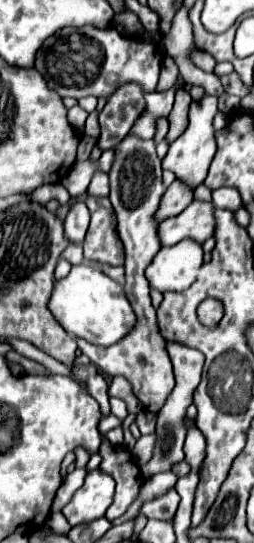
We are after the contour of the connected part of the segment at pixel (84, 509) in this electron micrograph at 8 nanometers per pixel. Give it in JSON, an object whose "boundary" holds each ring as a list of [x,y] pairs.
{"boundary":[[[100,469],[90,471],[86,475],[84,485],[74,493],[72,501],[62,509],[68,523],[74,527],[78,523],[88,523],[102,517],[114,499],[114,487],[116,483],[108,473]]]}

